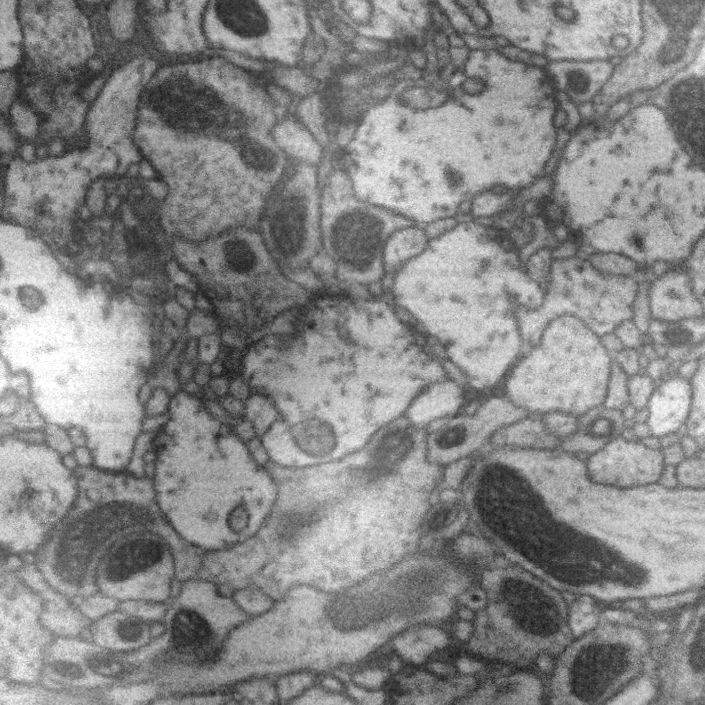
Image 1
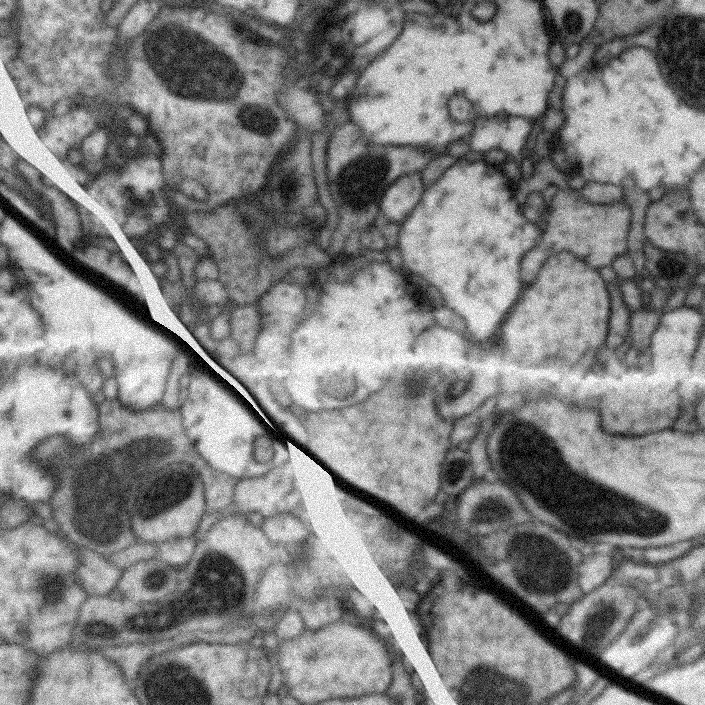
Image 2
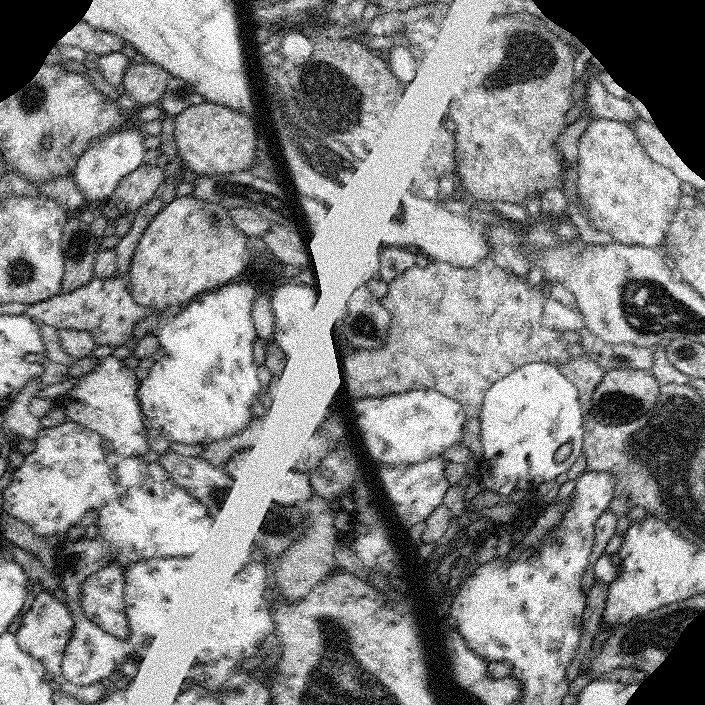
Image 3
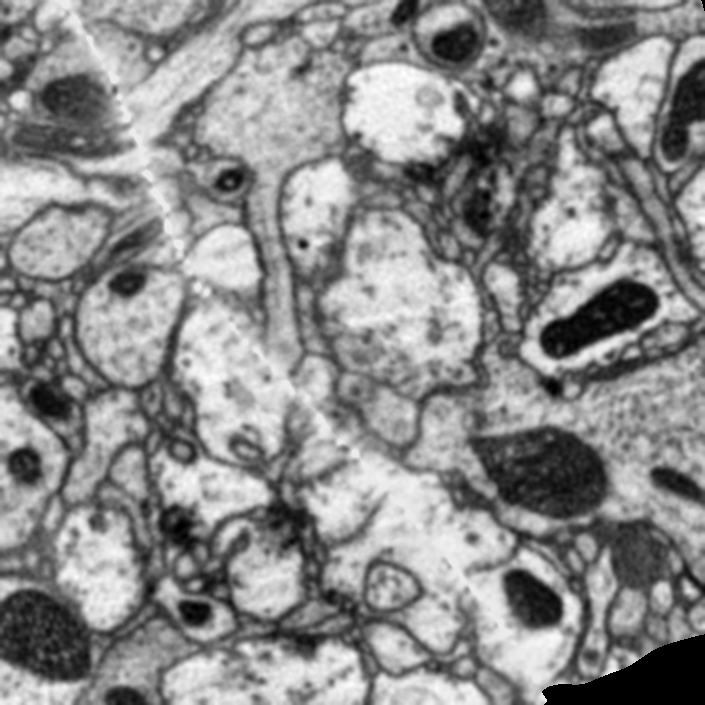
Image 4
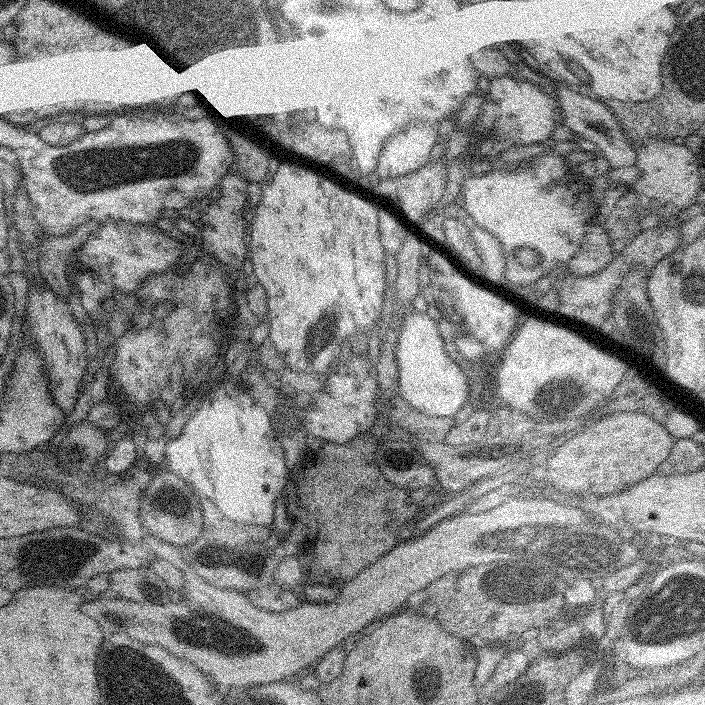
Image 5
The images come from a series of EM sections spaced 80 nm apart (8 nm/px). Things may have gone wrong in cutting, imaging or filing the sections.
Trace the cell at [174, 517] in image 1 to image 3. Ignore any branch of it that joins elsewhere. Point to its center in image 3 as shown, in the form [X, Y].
[529, 417]

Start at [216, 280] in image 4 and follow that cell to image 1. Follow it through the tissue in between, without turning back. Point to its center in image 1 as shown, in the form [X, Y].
[446, 399]

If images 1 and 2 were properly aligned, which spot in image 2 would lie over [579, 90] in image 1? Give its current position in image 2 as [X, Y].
[572, 25]

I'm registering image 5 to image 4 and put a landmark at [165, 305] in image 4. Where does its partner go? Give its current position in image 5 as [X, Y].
[525, 366]

